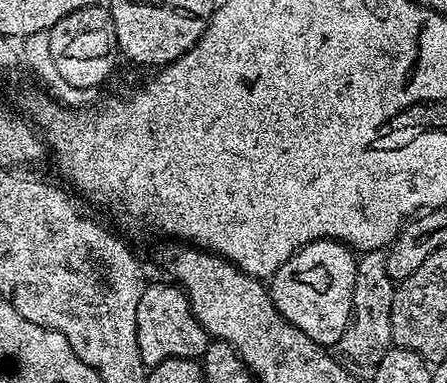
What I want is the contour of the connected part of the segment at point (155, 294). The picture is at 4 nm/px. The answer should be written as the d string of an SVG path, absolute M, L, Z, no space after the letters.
M172 282L167 283L149 283L142 294L142 302L138 302L138 350L146 366L161 364L166 362L166 358L196 360L203 357L210 343L208 331L198 322L198 318L194 318L194 310L183 288Z

